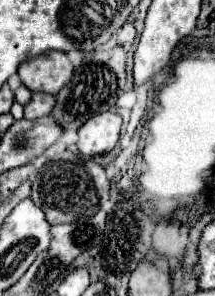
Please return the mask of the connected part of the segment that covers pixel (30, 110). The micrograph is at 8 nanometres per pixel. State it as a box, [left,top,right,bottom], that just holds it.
[25,92,55,120]

